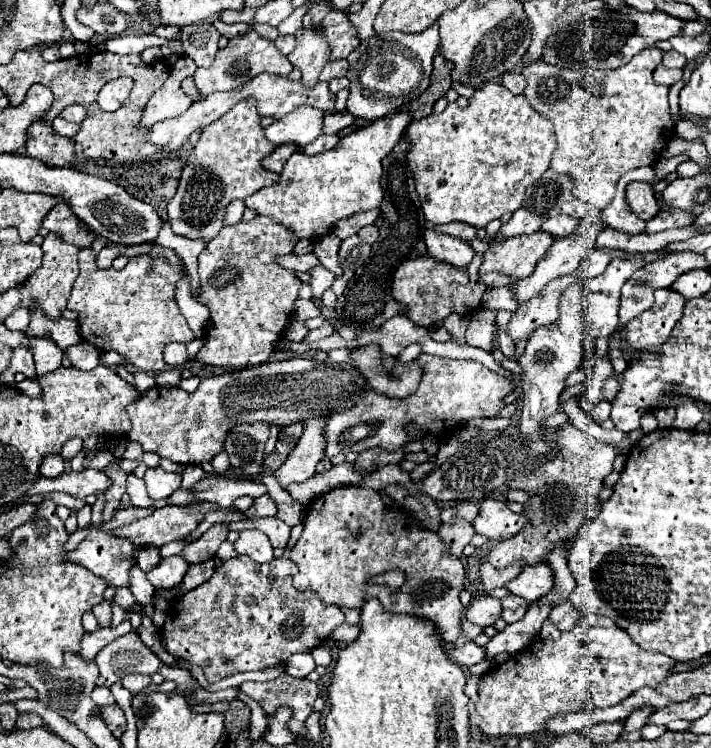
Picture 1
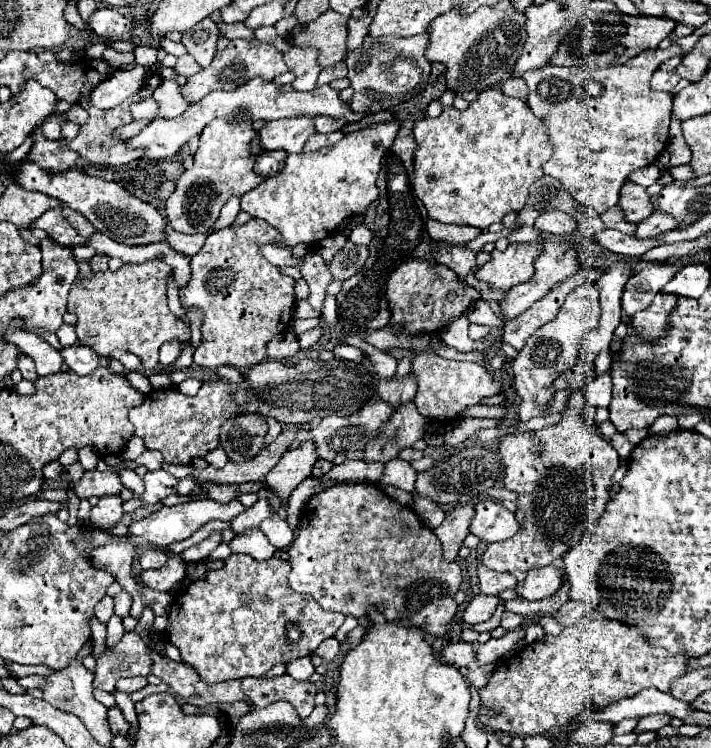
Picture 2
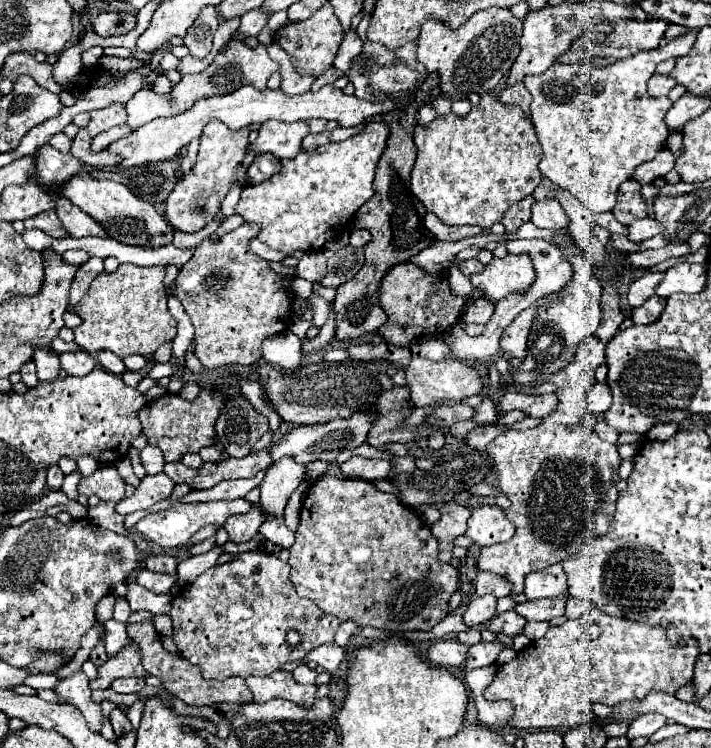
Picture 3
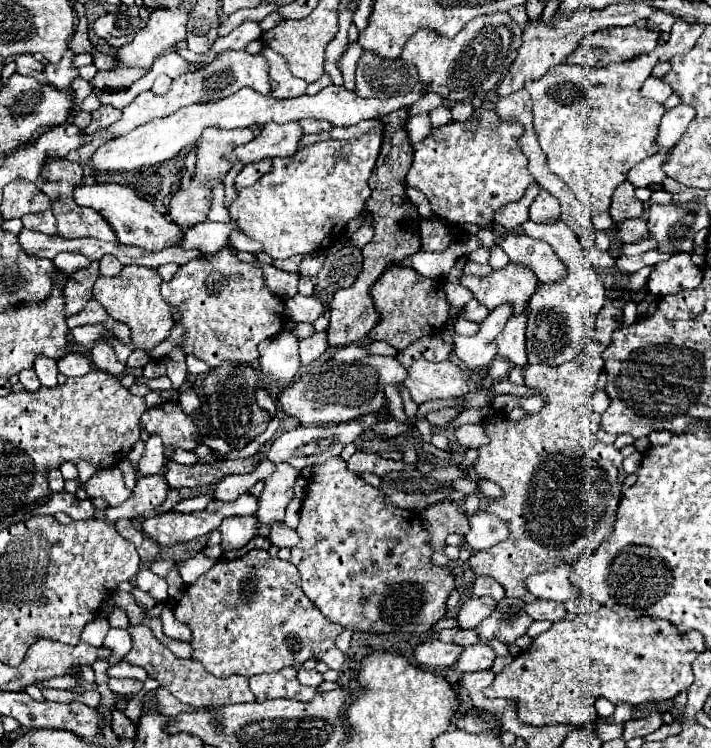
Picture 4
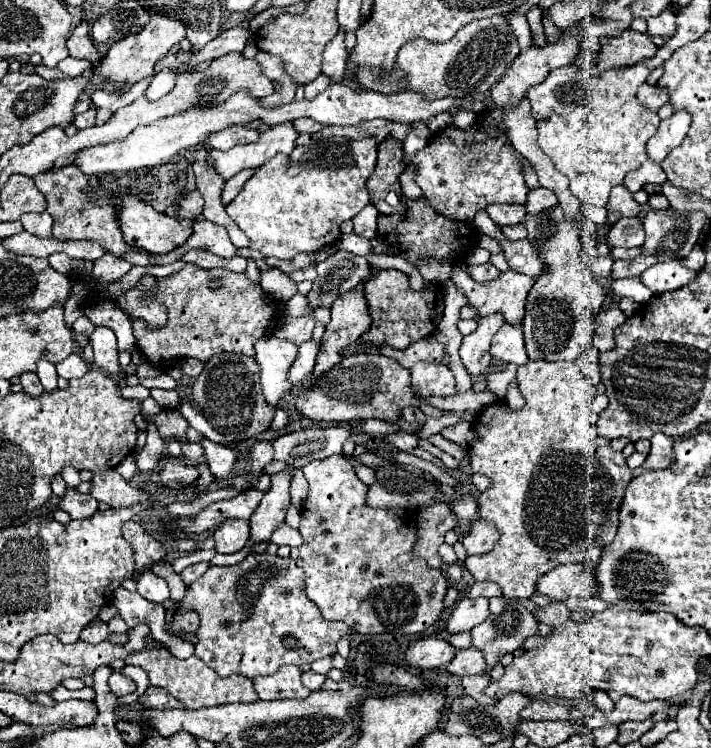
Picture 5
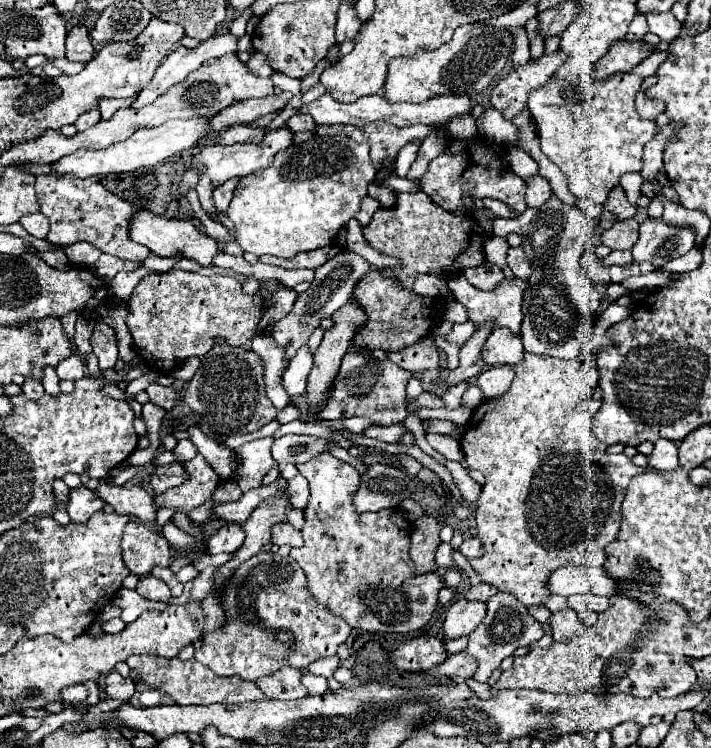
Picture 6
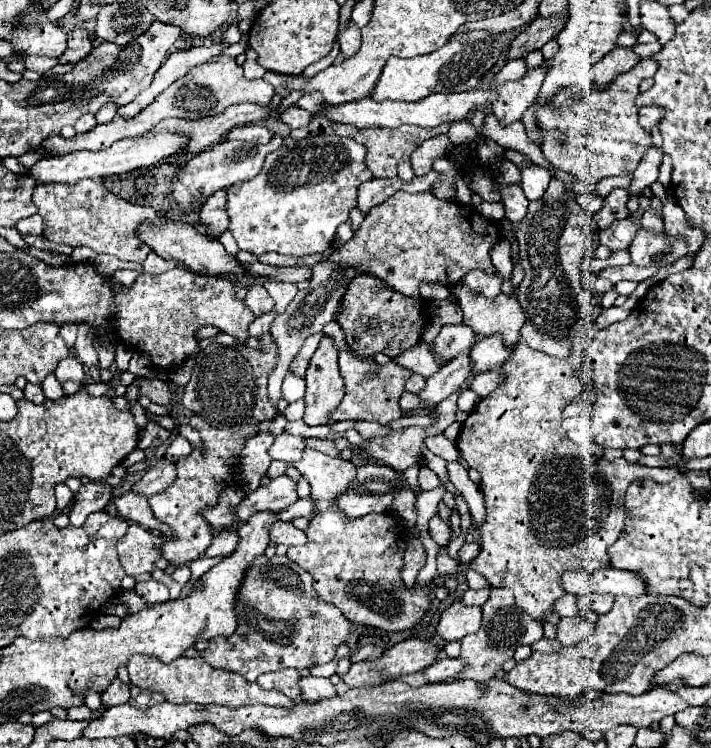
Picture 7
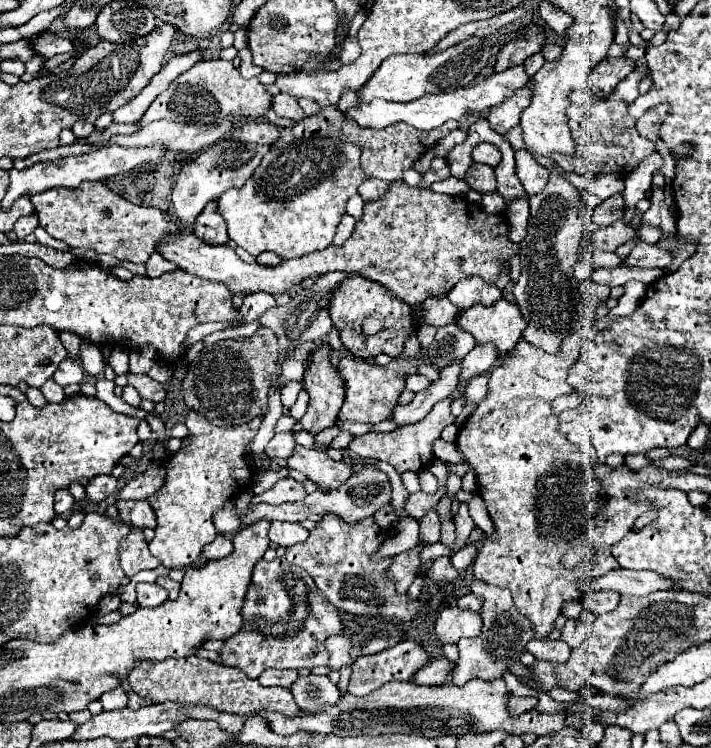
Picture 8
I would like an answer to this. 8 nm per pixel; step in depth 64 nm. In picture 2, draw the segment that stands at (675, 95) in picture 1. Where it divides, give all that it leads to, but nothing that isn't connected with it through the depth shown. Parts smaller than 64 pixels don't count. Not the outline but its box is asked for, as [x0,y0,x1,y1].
[666,119,692,170]

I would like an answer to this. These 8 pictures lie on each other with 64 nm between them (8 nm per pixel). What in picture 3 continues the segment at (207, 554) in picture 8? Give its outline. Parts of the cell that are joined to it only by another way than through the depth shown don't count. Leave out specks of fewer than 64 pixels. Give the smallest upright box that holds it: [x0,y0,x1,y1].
[224,504,266,542]

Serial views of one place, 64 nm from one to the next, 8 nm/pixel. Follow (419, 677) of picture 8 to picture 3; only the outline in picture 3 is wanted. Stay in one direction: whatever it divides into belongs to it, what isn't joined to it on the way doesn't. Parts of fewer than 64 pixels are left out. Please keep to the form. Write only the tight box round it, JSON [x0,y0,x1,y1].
[466,640,506,668]

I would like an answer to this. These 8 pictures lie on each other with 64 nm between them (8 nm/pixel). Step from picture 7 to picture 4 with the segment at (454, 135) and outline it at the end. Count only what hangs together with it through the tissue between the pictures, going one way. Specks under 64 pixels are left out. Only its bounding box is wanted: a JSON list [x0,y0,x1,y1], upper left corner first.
[452,102,474,122]

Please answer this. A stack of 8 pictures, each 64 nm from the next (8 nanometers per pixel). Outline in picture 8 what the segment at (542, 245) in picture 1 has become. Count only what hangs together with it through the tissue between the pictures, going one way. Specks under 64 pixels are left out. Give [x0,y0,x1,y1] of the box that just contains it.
[458,298,526,354]

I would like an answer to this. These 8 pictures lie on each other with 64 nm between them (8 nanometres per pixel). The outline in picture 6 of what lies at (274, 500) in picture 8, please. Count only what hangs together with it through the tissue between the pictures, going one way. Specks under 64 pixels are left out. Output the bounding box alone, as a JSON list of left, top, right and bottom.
[210,478,288,524]

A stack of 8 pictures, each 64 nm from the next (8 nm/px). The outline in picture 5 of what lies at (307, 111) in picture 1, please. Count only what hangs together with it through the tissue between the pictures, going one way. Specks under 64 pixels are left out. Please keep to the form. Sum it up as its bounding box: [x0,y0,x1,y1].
[212,122,300,180]

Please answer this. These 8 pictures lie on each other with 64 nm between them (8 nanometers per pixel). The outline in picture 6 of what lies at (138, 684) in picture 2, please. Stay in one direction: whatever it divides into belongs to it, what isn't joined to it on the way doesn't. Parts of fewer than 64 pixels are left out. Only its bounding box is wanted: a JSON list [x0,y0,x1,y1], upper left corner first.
[106,670,136,700]

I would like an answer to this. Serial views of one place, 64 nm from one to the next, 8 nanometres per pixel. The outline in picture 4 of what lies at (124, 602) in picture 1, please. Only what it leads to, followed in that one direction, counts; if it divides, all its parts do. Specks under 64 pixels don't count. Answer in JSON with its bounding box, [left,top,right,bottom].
[108,608,130,628]

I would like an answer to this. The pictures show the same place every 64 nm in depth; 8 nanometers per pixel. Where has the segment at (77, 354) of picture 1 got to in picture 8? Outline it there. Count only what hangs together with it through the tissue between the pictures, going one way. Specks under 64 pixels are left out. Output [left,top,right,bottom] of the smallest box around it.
[54,358,84,386]

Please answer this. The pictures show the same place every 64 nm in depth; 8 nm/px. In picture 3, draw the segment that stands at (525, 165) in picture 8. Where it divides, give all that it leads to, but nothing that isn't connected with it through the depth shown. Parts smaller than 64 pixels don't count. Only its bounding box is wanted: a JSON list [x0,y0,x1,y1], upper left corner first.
[532,200,568,230]

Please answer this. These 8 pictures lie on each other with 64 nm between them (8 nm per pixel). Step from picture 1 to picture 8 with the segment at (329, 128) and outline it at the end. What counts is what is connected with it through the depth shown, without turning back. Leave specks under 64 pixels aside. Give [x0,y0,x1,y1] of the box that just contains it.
[272,94,306,122]

